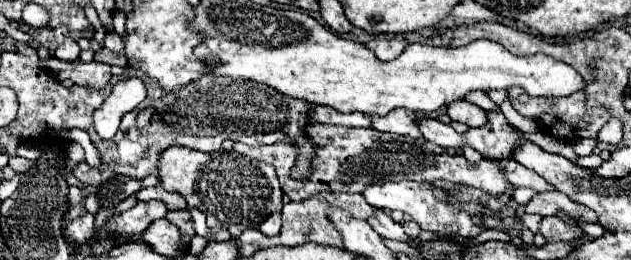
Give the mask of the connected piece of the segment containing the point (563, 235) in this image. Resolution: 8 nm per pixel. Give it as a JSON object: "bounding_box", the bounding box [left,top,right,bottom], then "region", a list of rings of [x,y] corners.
{"bounding_box":[538,216,576,242],"region":[[[546,216],[540,222],[540,230],[538,230],[548,242],[570,242],[576,240],[576,232],[572,232],[572,228],[568,228],[564,222],[558,220],[558,216]]]}

